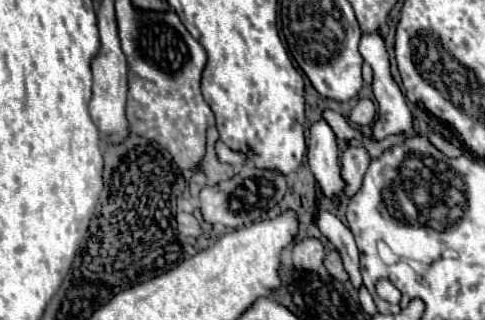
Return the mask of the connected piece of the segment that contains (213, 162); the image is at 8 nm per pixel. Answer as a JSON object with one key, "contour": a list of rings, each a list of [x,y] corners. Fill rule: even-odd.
{"contour":[[[210,138],[208,150],[206,150],[206,154],[204,154],[204,158],[202,158],[202,164],[200,164],[200,170],[206,174],[206,178],[208,178],[210,184],[218,184],[218,182],[228,180],[228,178],[234,176],[232,166],[230,166],[230,164],[224,164],[224,162],[220,162],[220,160],[216,158],[214,148],[212,148],[214,140],[216,140],[216,138]]]}

